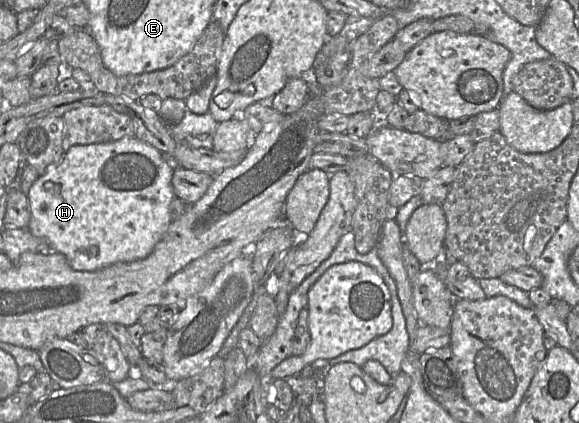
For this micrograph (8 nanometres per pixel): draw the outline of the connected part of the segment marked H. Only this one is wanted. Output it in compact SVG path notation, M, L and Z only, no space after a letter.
M125 136L117 141L89 145L74 145L63 156L62 160L49 166L32 184L27 196L30 211L28 230L36 238L44 241L50 251L64 254L71 267L78 271L96 271L119 262L133 262L146 258L156 244L164 237L172 222L170 204L175 198L172 188L172 175L175 165L156 148L137 139Z

